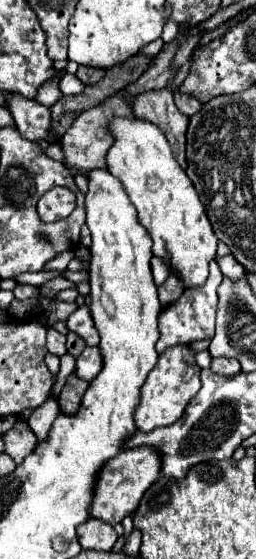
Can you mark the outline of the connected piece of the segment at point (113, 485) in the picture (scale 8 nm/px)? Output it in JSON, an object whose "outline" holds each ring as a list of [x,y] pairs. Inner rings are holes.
{"outline":[[[147,446],[125,450],[119,456],[107,460],[107,464],[99,470],[95,500],[91,502],[91,516],[111,526],[121,522],[127,514],[131,514],[139,506],[139,500],[143,498],[145,490],[159,478],[159,470],[161,470],[161,456],[155,448]]]}

